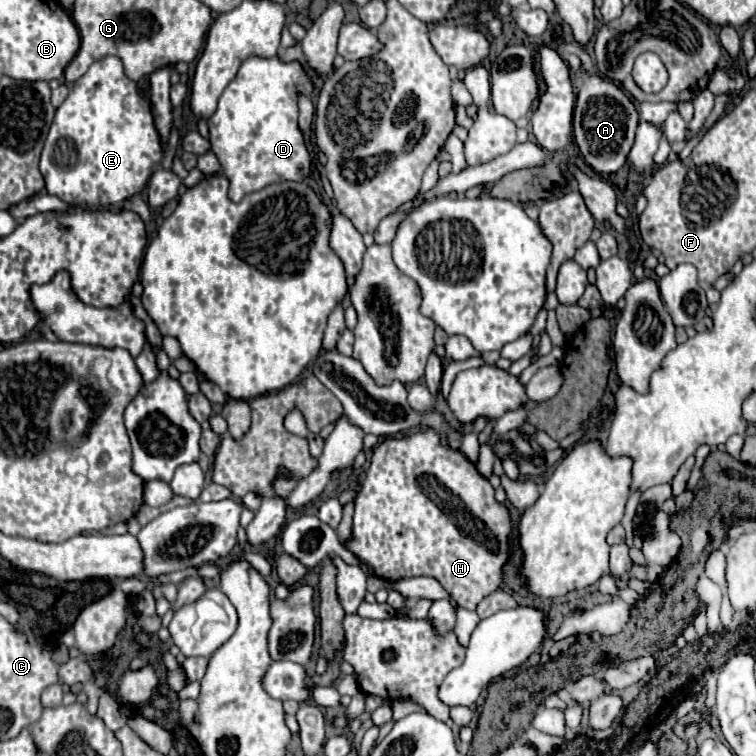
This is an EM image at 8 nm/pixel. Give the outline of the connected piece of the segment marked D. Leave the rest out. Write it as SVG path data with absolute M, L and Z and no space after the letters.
M252 55L242 63L238 75L222 93L218 101L218 109L208 117L208 139L214 155L220 161L222 173L230 181L228 197L234 203L238 203L244 195L260 191L272 183L308 181L312 173L312 159L304 143L304 135L298 127L298 97L300 95L312 97L312 91L314 91L314 83L300 61L282 61L280 55L274 57Z

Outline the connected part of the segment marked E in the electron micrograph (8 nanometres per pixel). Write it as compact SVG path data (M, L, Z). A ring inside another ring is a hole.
M102 57L74 83L62 107L56 109L40 171L50 195L66 203L108 207L140 195L160 167L162 153L150 103L124 73L118 57Z

